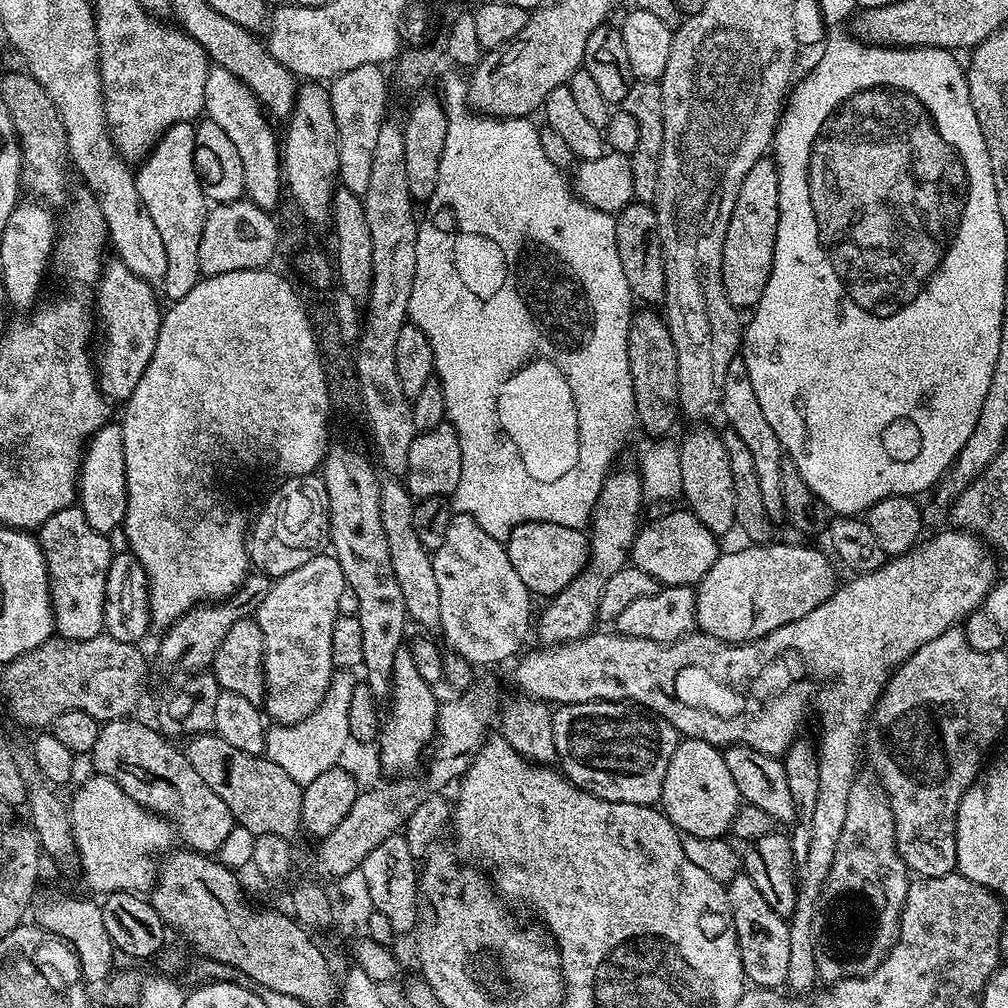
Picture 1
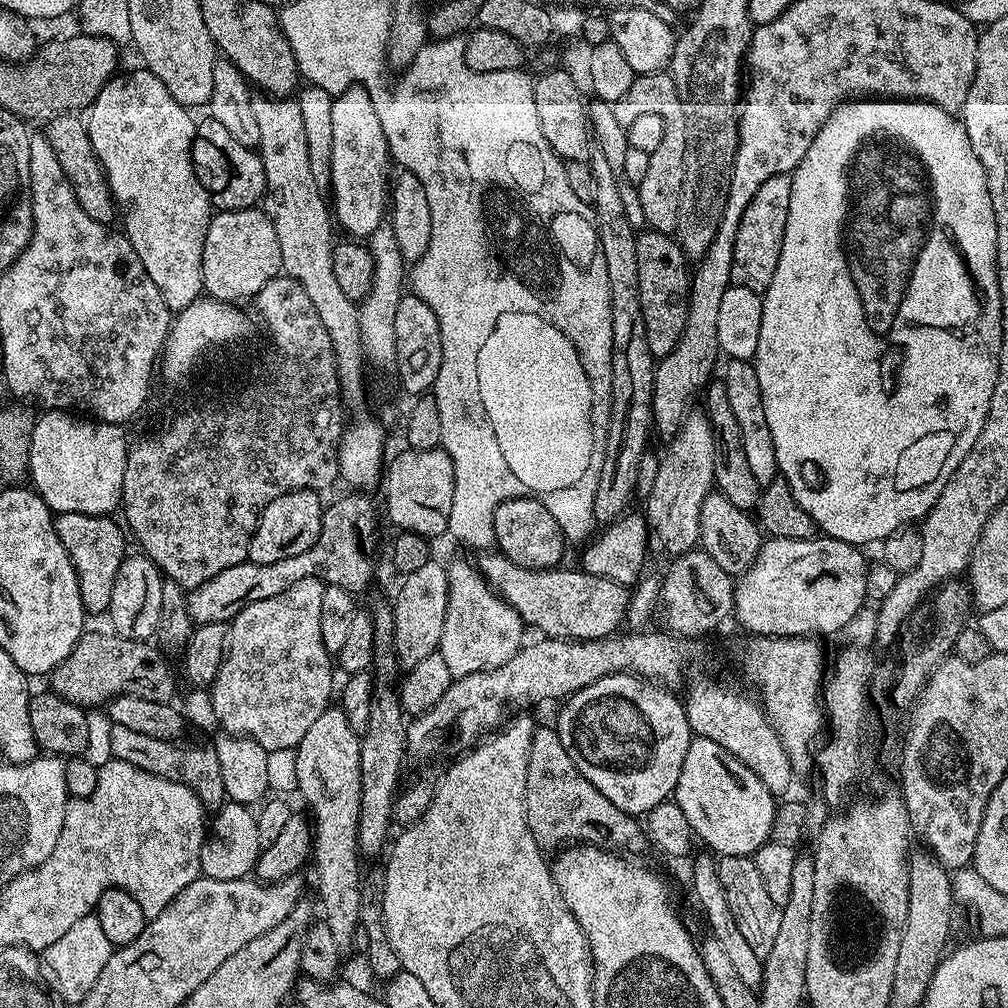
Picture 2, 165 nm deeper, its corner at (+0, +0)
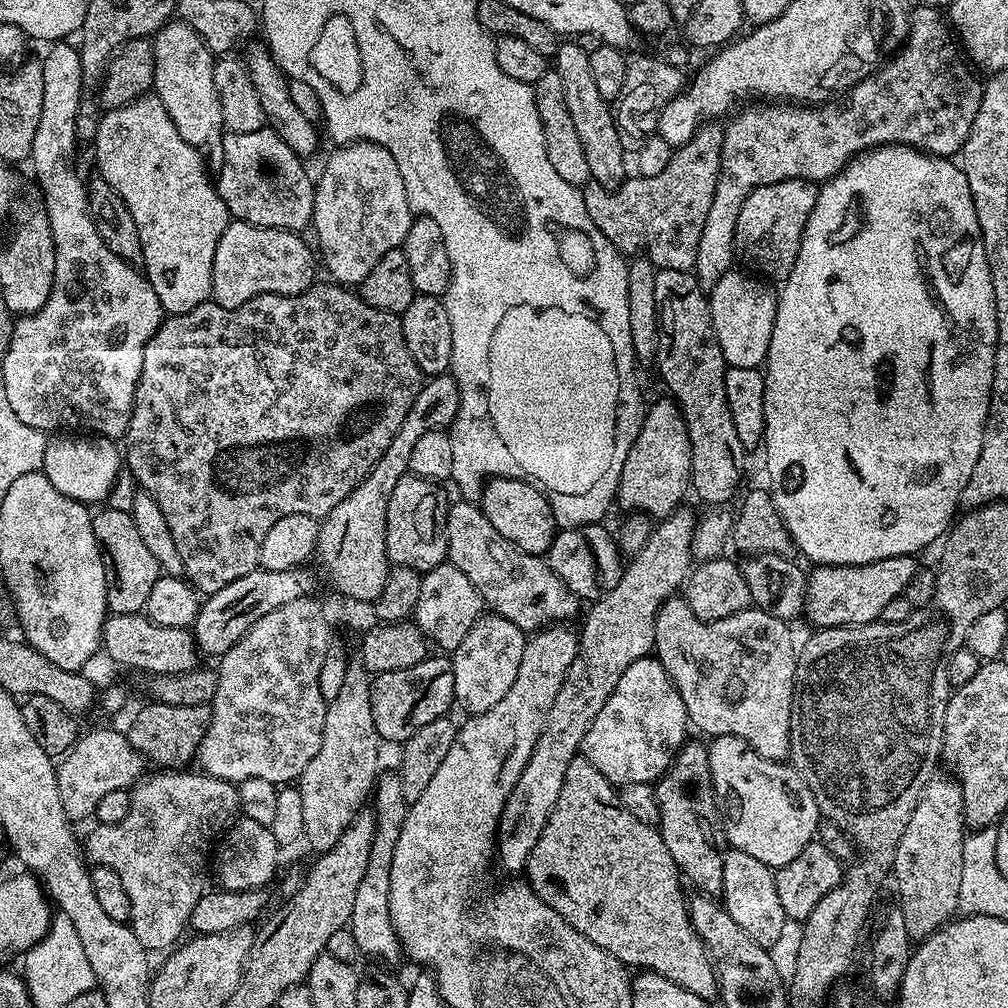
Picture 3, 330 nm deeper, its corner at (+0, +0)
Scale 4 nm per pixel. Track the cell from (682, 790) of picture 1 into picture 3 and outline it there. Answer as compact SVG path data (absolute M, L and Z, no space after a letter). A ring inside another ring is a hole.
M713 736L707 750L708 773L722 821L723 839L773 870L794 862L805 846L813 843L812 835L822 824L806 782L802 782L791 763L762 758L737 736Z

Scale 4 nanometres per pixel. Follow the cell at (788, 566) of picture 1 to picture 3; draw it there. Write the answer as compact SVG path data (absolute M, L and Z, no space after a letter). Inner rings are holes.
M916 556L882 558L869 564L824 564L806 576L805 615L817 629L846 628L853 624L874 624L894 598L904 595L909 578L918 570Z

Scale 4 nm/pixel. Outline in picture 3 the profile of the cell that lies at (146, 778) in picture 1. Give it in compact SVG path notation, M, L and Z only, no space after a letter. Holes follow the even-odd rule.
M148 702L148 705L137 714L132 720L132 725L126 728L128 744L138 750L145 761L152 760L164 770L180 770L191 765L196 760L196 752L200 749L202 738L206 734L208 727L212 725L212 709L207 704L202 706L166 706L155 702Z

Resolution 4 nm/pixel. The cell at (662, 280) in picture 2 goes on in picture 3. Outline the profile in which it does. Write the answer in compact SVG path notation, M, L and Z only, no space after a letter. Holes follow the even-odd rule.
M661 268L654 278L654 302L658 310L658 346L655 371L660 371L671 399L680 405L686 422L692 455L691 491L708 506L722 506L736 492L744 476L746 449L738 442L730 406L726 406L724 355L714 334L712 315L705 289L691 271Z

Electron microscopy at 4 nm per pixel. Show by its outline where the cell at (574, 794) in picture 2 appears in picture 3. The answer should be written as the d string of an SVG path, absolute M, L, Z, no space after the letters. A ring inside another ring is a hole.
M578 754L570 766L566 766L562 794L558 794L558 802L550 818L590 820L592 824L598 824L598 830L588 830L586 834L582 832L584 842L580 842L578 848L572 848L570 854L556 850L548 838L538 838L532 853L526 857L526 864L527 879L542 902L558 910L558 914L562 914L562 918L566 918L566 922L578 930L578 934L590 938L594 946L602 946L602 950L626 966L657 972L670 982L690 990L690 994L698 994L698 998L709 1002L715 1001L718 996L716 970L703 941L691 925L686 893L680 889L680 871L674 858L670 858L670 850L666 850L666 842L662 842L659 831L653 825L638 822L638 818L634 818L634 814L622 806L617 789L600 773L598 766L594 766L594 762L590 762L583 754Z

